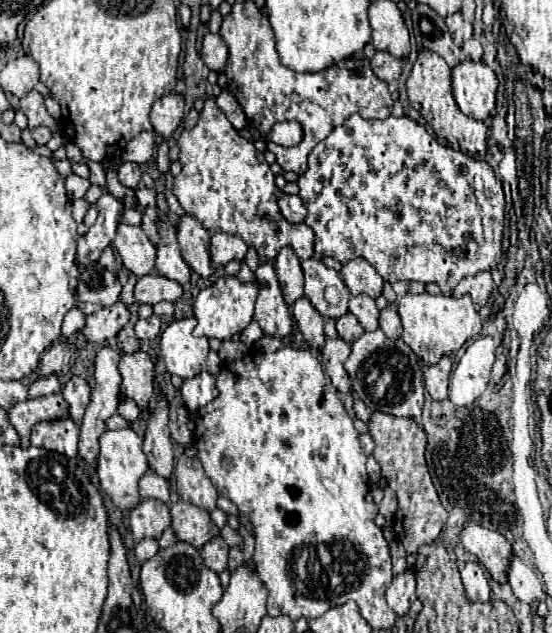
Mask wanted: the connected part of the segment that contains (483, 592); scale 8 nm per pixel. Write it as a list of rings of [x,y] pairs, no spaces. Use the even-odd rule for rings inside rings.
[[[465,563],[461,569],[461,581],[465,587],[467,601],[473,601],[473,603],[489,601],[491,589],[489,589],[489,583],[479,563]]]

